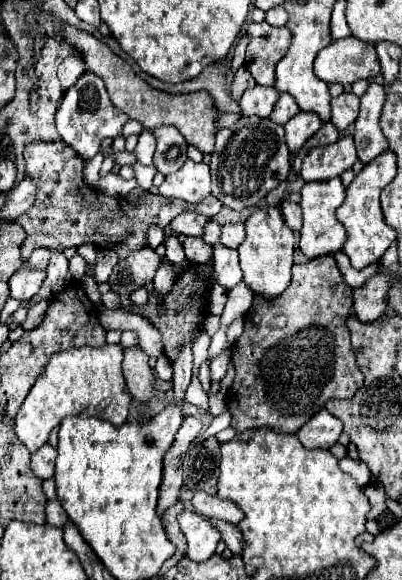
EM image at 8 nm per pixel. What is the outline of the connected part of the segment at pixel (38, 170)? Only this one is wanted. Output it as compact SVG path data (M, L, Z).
M30 142L24 150L26 158L26 176L36 182L36 200L34 206L16 218L26 232L26 240L22 244L24 262L36 248L52 248L64 250L66 246L94 244L98 248L116 250L118 258L126 258L126 254L148 246L148 228L160 226L166 228L170 222L184 210L200 212L200 204L186 204L182 200L164 198L152 192L144 192L138 200L130 198L112 198L102 194L100 190L88 186L84 182L84 162L60 142Z

